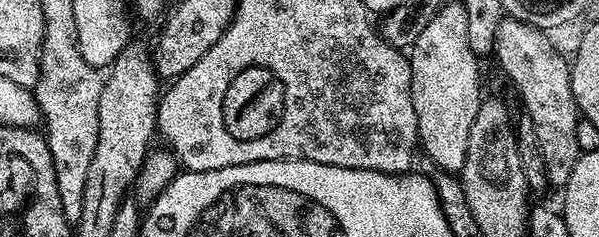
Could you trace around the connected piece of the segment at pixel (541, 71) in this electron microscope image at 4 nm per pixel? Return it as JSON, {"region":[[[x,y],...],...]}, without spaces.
{"region":[[[503,16],[498,29],[498,39],[494,45],[493,57],[498,58],[504,73],[510,77],[512,85],[518,89],[522,97],[522,106],[525,117],[532,120],[532,132],[536,132],[536,144],[540,152],[540,160],[544,164],[546,181],[551,187],[565,188],[572,177],[572,168],[576,168],[576,160],[579,156],[577,146],[577,124],[580,119],[578,105],[572,96],[572,84],[570,83],[570,62],[560,51],[554,50],[550,43],[551,35],[545,30],[539,30],[532,24],[524,24],[520,20]]]}

